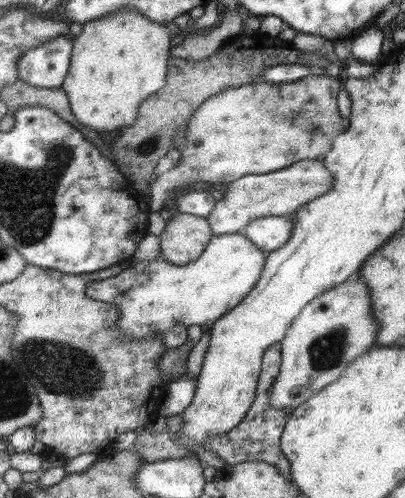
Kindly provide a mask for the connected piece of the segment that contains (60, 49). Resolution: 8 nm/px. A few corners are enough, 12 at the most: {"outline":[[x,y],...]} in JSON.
{"outline":[[55,36],[18,58],[18,80],[60,88],[73,51]]}

